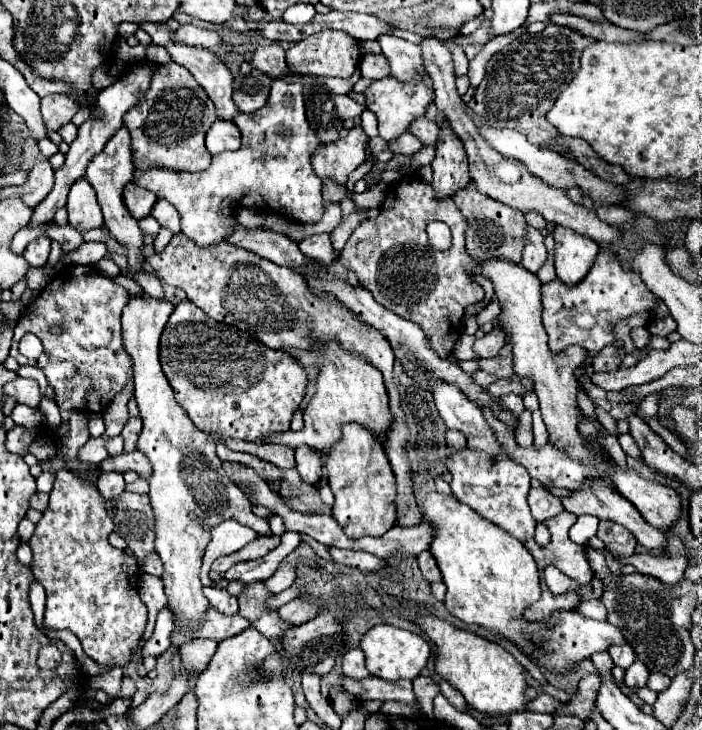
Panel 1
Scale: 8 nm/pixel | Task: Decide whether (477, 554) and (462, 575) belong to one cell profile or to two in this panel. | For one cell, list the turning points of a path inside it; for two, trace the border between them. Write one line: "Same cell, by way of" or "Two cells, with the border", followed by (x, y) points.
Same cell, by way of (473, 565)

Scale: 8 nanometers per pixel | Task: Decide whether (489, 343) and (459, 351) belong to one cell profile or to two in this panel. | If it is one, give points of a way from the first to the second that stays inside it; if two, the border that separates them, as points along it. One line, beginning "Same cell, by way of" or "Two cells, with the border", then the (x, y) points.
Two cells, with the border (477, 340), (473, 345), (473, 349), (476, 351), (476, 354), (479, 356), (479, 359)

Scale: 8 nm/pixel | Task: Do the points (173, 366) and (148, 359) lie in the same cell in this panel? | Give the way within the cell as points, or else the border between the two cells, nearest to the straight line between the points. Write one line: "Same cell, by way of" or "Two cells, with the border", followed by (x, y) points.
Two cells, with the border (175, 307), (161, 335), (159, 347), (160, 364), (170, 386), (172, 386), (178, 404), (190, 415), (192, 422), (202, 432), (209, 435)

